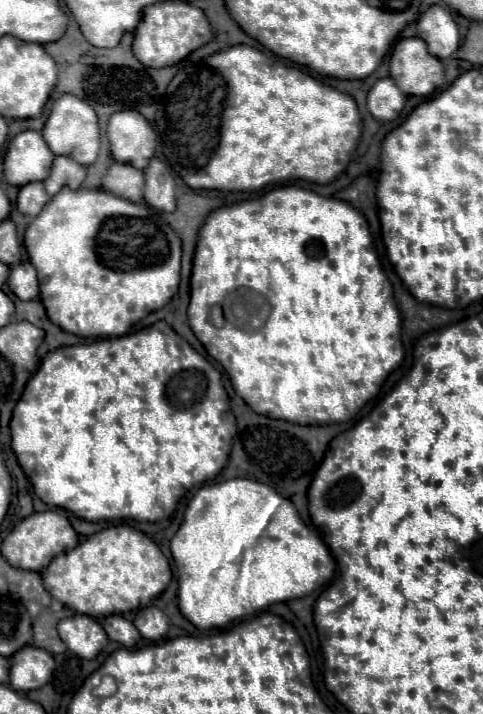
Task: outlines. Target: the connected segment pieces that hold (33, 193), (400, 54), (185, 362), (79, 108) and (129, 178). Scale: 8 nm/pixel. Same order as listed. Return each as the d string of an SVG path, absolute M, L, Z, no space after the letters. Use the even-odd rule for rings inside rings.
M25 184L17 196L17 210L25 216L35 218L41 212L43 204L47 204L47 200L49 200L49 196L47 196L43 184Z
M401 38L389 60L389 72L399 90L407 96L429 96L443 86L443 64L427 52L419 38Z
M157 322L145 330L125 334L119 338L103 338L91 344L65 346L65 348L57 348L49 352L43 358L37 370L37 376L33 376L31 382L25 386L25 392L21 400L17 402L11 418L11 438L13 438L11 446L23 472L31 480L35 494L45 504L65 508L73 512L77 518L87 520L87 522L127 520L127 518L137 520L137 522L159 522L159 520L169 518L175 512L177 502L185 496L185 492L189 492L193 486L213 480L223 470L223 466L229 460L235 432L237 432L235 416L229 410L229 400L221 384L219 370L211 362L207 362L199 352L195 352L189 346L189 342L183 340L179 334L175 334L175 330L167 326L165 322Z
M63 94L51 108L51 114L45 122L43 128L43 138L47 140L47 146L51 148L51 152L55 152L57 156L71 156L77 164L89 166L95 162L97 154L99 154L99 122L97 122L97 114L95 110L81 98L73 96L73 94Z
M113 162L103 178L103 190L131 202L143 202L143 172L129 166Z

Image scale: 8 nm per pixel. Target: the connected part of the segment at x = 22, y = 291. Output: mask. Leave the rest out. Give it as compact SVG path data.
M21 262L17 266L11 266L11 274L9 274L7 284L9 284L9 290L19 300L33 300L39 296L37 272L29 262Z

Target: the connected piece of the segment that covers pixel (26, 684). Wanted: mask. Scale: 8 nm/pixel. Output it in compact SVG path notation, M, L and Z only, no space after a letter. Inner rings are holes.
M25 646L11 656L11 688L29 692L45 686L55 670L53 656L37 646Z

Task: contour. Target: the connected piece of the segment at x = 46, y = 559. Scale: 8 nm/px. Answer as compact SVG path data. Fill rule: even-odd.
M35 512L31 516L27 516L25 520L21 520L13 532L3 540L1 544L1 554L5 556L5 560L13 566L13 568L21 568L21 570L33 570L33 572L41 572L43 568L47 568L47 564L61 552L75 548L79 542L77 532L71 528L67 516L57 514L57 512Z

